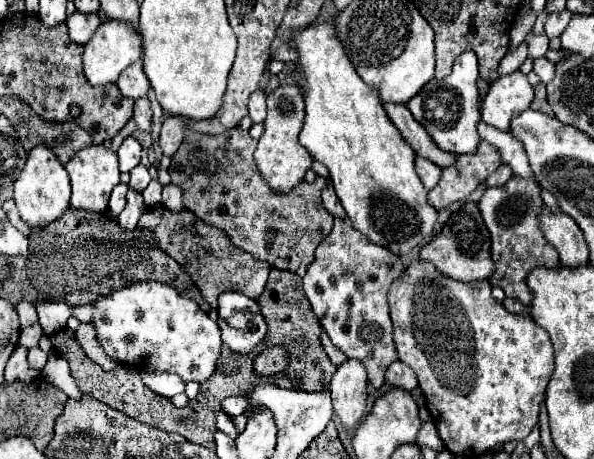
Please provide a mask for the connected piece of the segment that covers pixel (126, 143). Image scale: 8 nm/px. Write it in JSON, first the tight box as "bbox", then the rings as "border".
{"bbox":[117,136,141,172],"border":[[[129,136],[123,140],[121,148],[117,150],[117,156],[121,172],[131,172],[141,162],[141,144],[133,136]]]}

